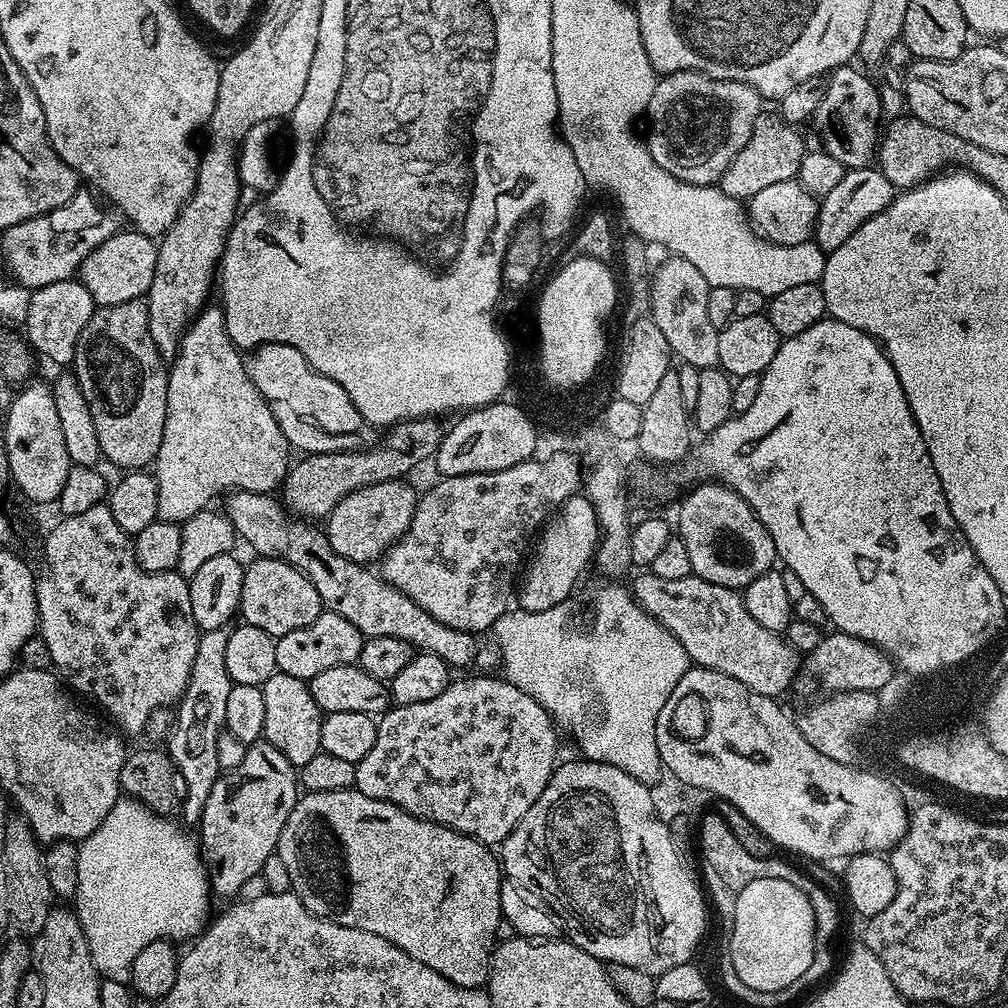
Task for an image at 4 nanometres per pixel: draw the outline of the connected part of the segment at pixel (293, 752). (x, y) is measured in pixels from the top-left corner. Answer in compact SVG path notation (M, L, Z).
M275 672L262 687L262 699L266 701L263 739L282 750L282 754L286 754L288 761L299 770L306 762L310 762L310 758L314 758L314 754L322 750L320 744L325 717L318 702L314 702L314 694L310 694L305 681L290 678L290 674Z

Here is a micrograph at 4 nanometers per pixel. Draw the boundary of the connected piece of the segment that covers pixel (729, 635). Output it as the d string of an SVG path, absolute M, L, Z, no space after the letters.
M640 574L640 577L630 584L630 591L641 608L651 612L667 632L674 634L674 638L682 642L693 665L712 668L715 672L726 674L742 682L742 686L754 690L754 694L763 696L780 698L787 688L789 691L793 687L796 673L800 671L802 663L801 653L788 645L781 633L766 630L766 626L754 622L754 618L750 618L750 610L746 610L743 595L737 589L718 586L694 575L667 580L651 574Z

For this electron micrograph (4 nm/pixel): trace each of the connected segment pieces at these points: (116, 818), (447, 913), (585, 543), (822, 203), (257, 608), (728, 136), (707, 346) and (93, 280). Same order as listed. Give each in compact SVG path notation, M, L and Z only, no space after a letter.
M131 798L117 800L114 810L102 818L102 826L78 844L78 886L74 911L86 934L90 954L97 972L106 980L128 984L132 978L134 958L155 940L191 941L199 937L209 923L208 871L200 859L197 841L179 832L166 816L150 811L145 804Z
M351 787L329 792L304 792L297 799L294 810L290 810L290 818L286 818L286 826L282 826L282 834L276 843L275 853L282 858L282 863L286 866L291 891L296 893L296 897L302 902L302 906L306 906L306 910L338 926L350 926L354 930L366 930L370 934L378 934L378 938L386 938L386 942L398 946L398 950L410 954L410 958L422 962L422 966L430 966L430 970L442 974L442 978L454 982L460 988L483 989L487 985L492 949L498 943L496 931L499 930L500 924L502 928L500 914L502 865L497 853L481 840L475 840L465 832L456 832L444 824L421 820L418 816L404 812L397 804L378 798L366 798L366 794L357 792L355 787Z
M577 494L565 500L555 515L543 525L535 541L536 553L533 554L532 561L531 556L527 561L518 588L519 607L527 612L561 607L565 603L563 600L571 594L576 579L583 574L584 567L593 563L600 537L600 523L596 520L588 497Z
M869 166L867 168L854 168L845 171L842 182L834 186L819 201L816 209L816 230L814 233L814 243L817 248L821 248L825 254L838 250L862 222L874 218L894 199L894 189L887 178L881 174L879 167Z
M263 558L253 561L245 567L242 578L239 615L243 623L258 626L258 630L266 630L266 634L275 638L290 634L290 630L302 630L302 626L310 626L310 622L320 616L322 605L318 590L314 590L311 582L294 565Z
M672 70L669 76L661 75L654 86L654 94L648 103L646 113L646 121L648 120L648 136L646 132L646 143L650 150L650 156L654 158L654 162L658 162L658 166L662 166L662 170L666 170L670 174L674 174L674 178L678 178L682 182L690 182L691 184L703 184L705 186L715 185L724 177L724 171L730 166L730 162L734 162L734 158L738 158L738 150L742 150L742 146L746 146L746 142L750 138L750 134L754 130L754 122L762 115L762 97L758 90L754 90L750 86L746 86L742 82L734 82L733 80L715 80L706 75L705 72L697 72L695 70Z
M675 254L669 255L667 257L669 260L665 262L664 265L661 266L660 269L655 269L654 275L651 277L652 281L652 306L650 309L650 319L654 321L654 323L658 326L658 330L662 330L662 335L665 336L666 342L670 342L670 350L672 351L673 357L677 361L683 362L685 364L689 364L690 366L694 366L695 368L714 368L717 367L720 363L720 359L718 358L718 330L714 326L710 326L710 313L706 311L706 298L708 297L708 283L706 282L706 278L702 278L702 273L690 262L686 262L686 258L682 258L681 256L677 256Z
M117 230L114 235L102 242L87 258L82 262L78 273L80 283L90 290L90 298L101 308L118 306L122 302L130 302L147 297L150 290L150 282L154 282L154 266L158 266L158 244L153 237L142 234L135 230Z

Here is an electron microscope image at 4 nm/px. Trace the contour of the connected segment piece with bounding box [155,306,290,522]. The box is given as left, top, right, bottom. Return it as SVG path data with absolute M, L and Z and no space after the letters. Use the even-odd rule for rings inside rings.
M205 307L188 325L180 340L180 351L167 369L166 426L162 430L162 446L158 446L155 463L165 464L168 468L185 468L187 478L163 481L163 499L176 500L180 508L161 507L161 520L188 520L192 517L192 508L196 504L207 505L211 496L216 496L219 492L224 494L235 490L271 493L283 485L290 467L290 442L278 426L270 406L262 398L262 394L258 394L254 382L250 382L248 371L244 368L245 357L230 338L224 325L223 307L212 307ZM197 476L208 476L208 484L195 484L192 480Z

